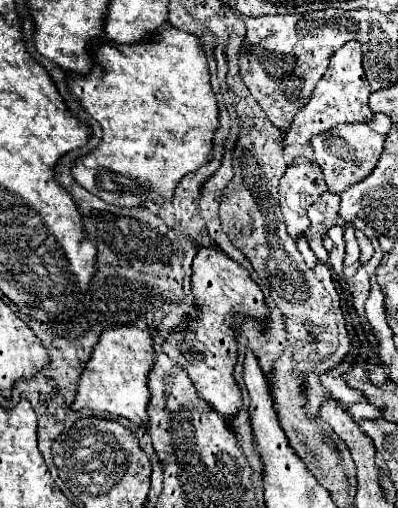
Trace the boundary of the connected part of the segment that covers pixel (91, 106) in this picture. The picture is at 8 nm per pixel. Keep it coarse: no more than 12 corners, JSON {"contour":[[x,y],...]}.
{"contour":[[193,34],[95,42],[67,88],[101,124],[75,182],[169,202],[213,158]]}

